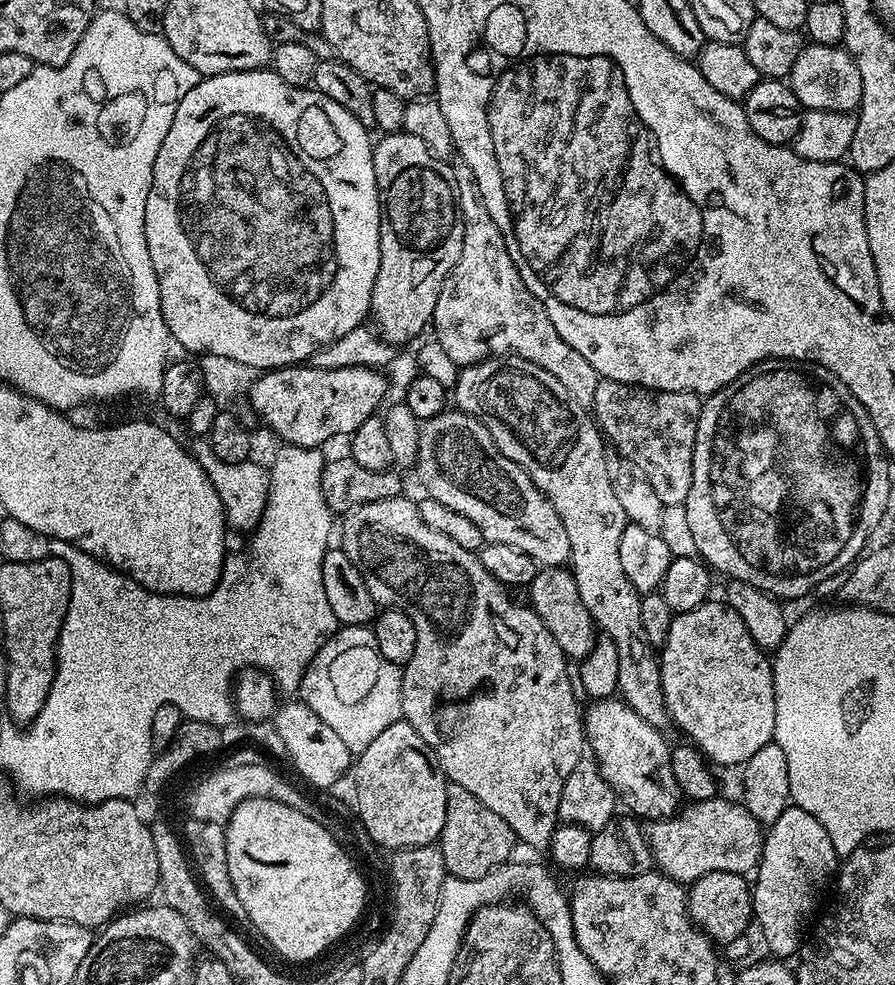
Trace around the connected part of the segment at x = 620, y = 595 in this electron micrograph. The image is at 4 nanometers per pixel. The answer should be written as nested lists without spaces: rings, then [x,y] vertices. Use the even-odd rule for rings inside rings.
[[[505,354],[479,364],[470,364],[459,369],[459,376],[454,387],[454,404],[457,409],[474,418],[481,420],[490,430],[490,438],[510,458],[510,462],[518,462],[522,470],[538,486],[538,490],[547,496],[555,508],[555,512],[562,518],[567,538],[571,546],[570,564],[574,581],[578,586],[579,597],[589,611],[595,627],[603,635],[614,642],[614,650],[618,650],[618,686],[619,699],[630,706],[650,726],[661,730],[670,724],[666,698],[662,694],[662,676],[660,661],[654,646],[642,631],[641,593],[630,586],[630,578],[623,573],[622,560],[619,557],[619,543],[622,531],[629,524],[622,502],[618,501],[616,487],[612,473],[606,460],[606,442],[603,433],[597,427],[592,414],[579,400],[573,398],[554,374],[542,370],[529,360],[520,356]]]

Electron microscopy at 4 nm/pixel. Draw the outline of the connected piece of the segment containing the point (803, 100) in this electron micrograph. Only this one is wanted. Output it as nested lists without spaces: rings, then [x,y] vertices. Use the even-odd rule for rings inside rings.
[[[813,44],[801,47],[786,83],[798,98],[801,109],[855,113],[862,102],[862,74],[847,48],[834,44]]]

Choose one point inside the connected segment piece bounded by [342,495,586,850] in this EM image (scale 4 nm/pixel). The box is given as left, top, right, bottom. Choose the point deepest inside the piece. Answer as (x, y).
(488, 689)

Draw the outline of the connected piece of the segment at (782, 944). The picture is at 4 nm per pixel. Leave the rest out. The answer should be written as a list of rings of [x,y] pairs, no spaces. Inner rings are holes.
[[[795,806],[782,810],[781,816],[765,831],[764,849],[754,872],[756,884],[754,880],[751,885],[754,924],[760,927],[773,957],[795,957],[799,953],[817,915],[820,895],[828,883],[833,883],[837,872],[834,842],[830,842],[830,834],[826,834],[822,822]]]

